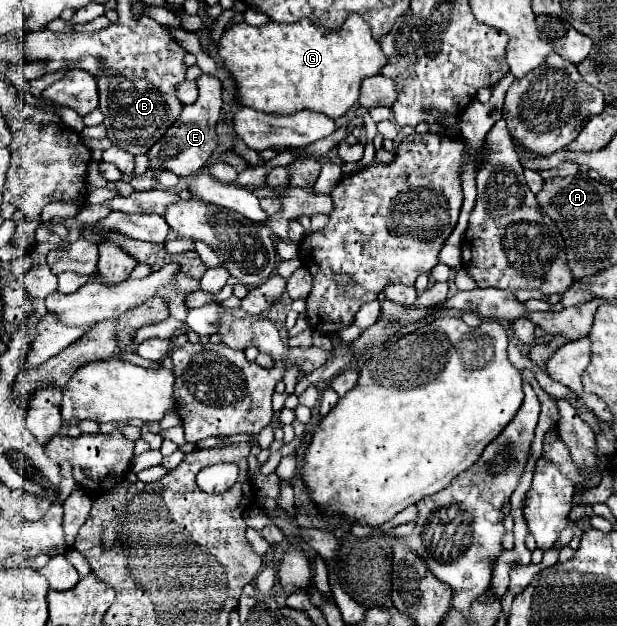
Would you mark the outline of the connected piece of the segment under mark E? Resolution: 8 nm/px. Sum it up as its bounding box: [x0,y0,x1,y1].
[130,75,222,191]

